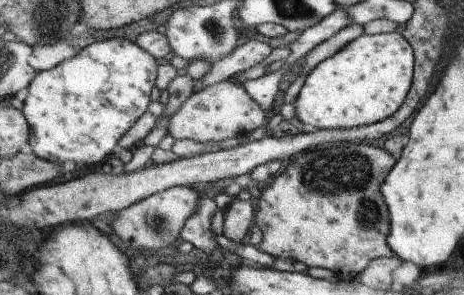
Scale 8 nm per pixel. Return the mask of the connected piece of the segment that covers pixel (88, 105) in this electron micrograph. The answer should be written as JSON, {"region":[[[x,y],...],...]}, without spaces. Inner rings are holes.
{"region":[[[106,39],[106,41],[98,41],[98,43],[92,43],[88,45],[86,49],[82,49],[74,59],[68,59],[64,61],[62,65],[50,69],[50,71],[44,71],[40,75],[36,75],[36,79],[32,81],[32,85],[26,89],[24,93],[24,113],[32,125],[32,135],[30,135],[30,143],[28,143],[28,151],[34,151],[36,155],[40,155],[42,159],[48,159],[48,161],[54,161],[54,163],[78,163],[78,167],[84,167],[84,165],[96,165],[96,163],[102,163],[102,161],[108,161],[118,149],[120,149],[120,141],[134,129],[134,125],[138,125],[138,121],[148,113],[150,105],[152,105],[152,89],[158,87],[158,79],[160,79],[160,65],[156,61],[158,57],[154,57],[148,49],[144,49],[138,41],[128,41],[128,39]]]}

